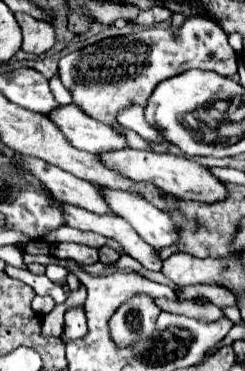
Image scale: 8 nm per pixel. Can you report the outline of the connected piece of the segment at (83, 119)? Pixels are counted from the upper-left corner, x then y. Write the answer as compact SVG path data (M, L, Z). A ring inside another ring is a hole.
M63 105L63 109L59 109L59 113L49 113L49 115L59 125L59 129L63 129L63 133L67 133L71 145L75 145L83 151L101 155L101 153L129 147L125 135L121 135L115 129L111 129L109 125L89 117L77 105Z

